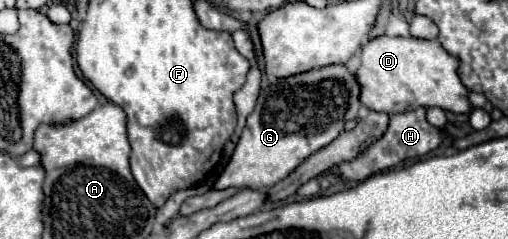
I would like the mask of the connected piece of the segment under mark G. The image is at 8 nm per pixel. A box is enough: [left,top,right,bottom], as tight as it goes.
[215,65,361,189]

